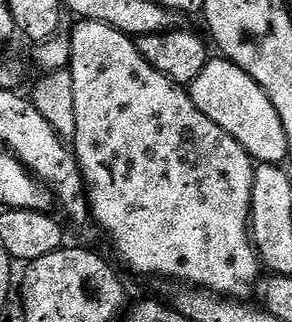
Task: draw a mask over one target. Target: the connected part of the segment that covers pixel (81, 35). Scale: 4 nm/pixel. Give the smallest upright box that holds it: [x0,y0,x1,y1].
[67,22,263,300]

